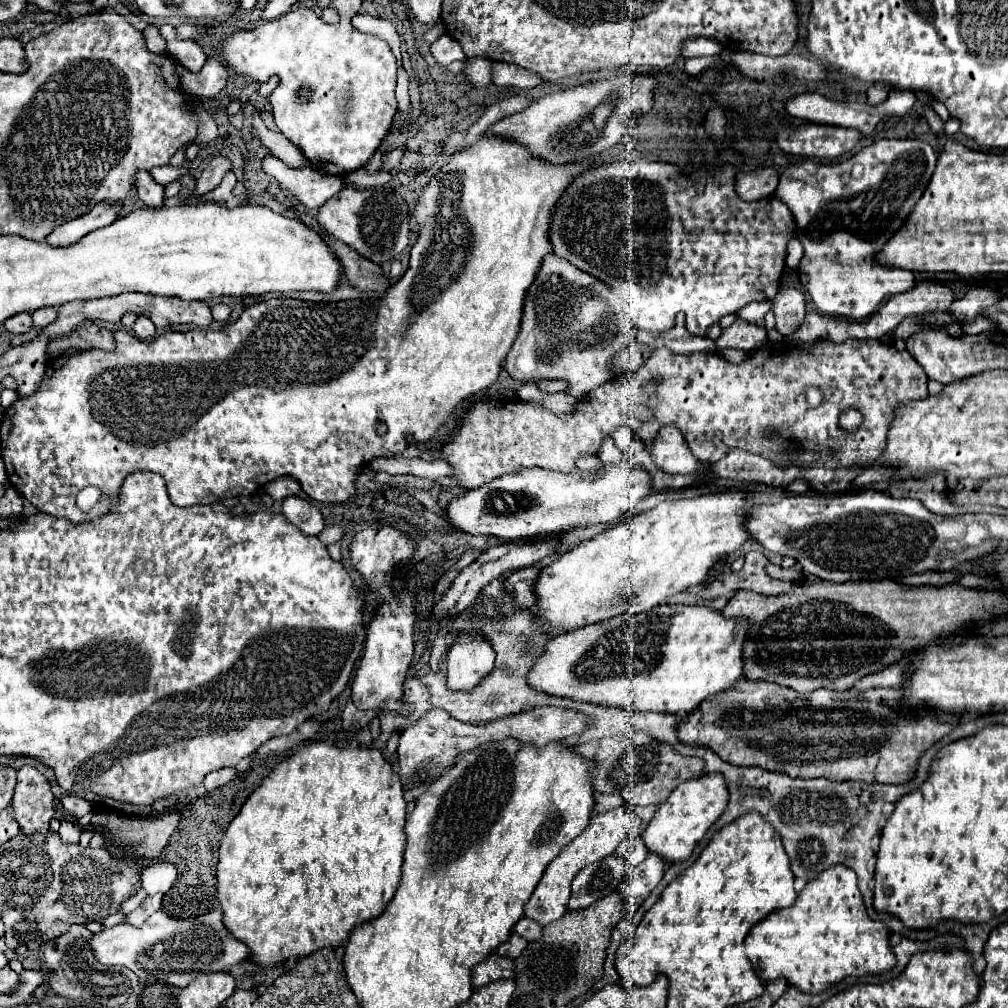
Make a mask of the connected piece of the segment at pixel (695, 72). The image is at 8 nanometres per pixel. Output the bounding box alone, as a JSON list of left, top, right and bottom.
[685,58,713,76]

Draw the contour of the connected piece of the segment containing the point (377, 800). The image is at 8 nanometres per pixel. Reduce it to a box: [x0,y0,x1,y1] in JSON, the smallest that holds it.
[217,740,407,966]

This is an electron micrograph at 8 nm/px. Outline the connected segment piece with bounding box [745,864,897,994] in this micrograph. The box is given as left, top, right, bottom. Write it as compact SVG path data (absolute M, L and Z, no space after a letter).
M833 864L807 882L795 904L771 912L745 940L745 952L763 982L785 978L805 994L819 994L845 976L879 974L895 966L889 930L881 920L871 920L857 886L855 872L845 864Z

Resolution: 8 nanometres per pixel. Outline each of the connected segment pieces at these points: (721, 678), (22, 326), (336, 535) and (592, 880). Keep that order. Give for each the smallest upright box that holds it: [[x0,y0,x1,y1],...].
[[527,604,747,716],[3,312,33,334],[317,526,343,546],[569,856,625,910]]

